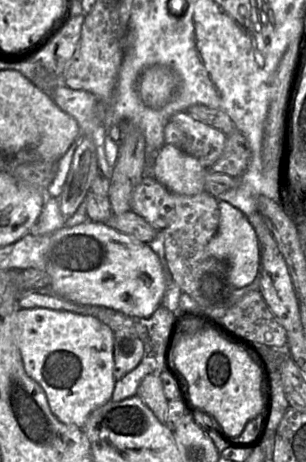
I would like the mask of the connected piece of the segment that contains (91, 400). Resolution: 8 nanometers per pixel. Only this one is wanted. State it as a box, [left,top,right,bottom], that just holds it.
[19,308,116,427]

